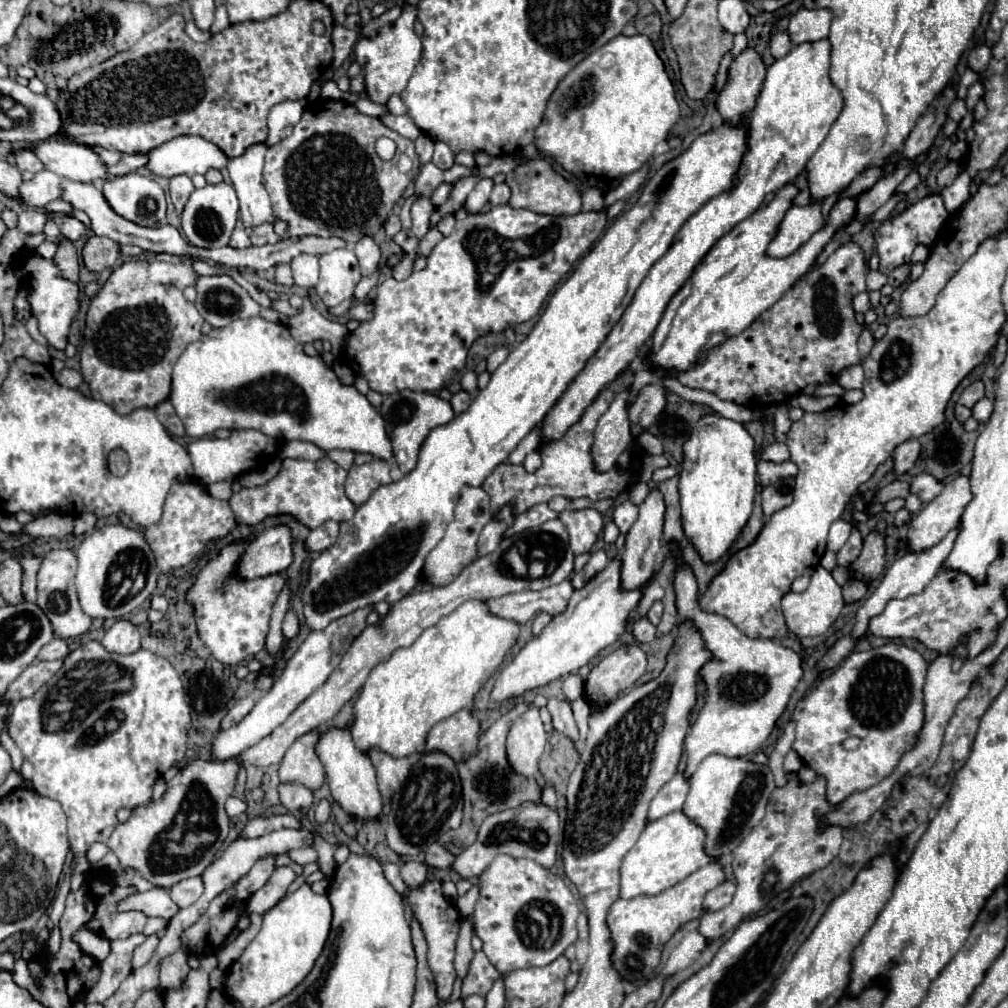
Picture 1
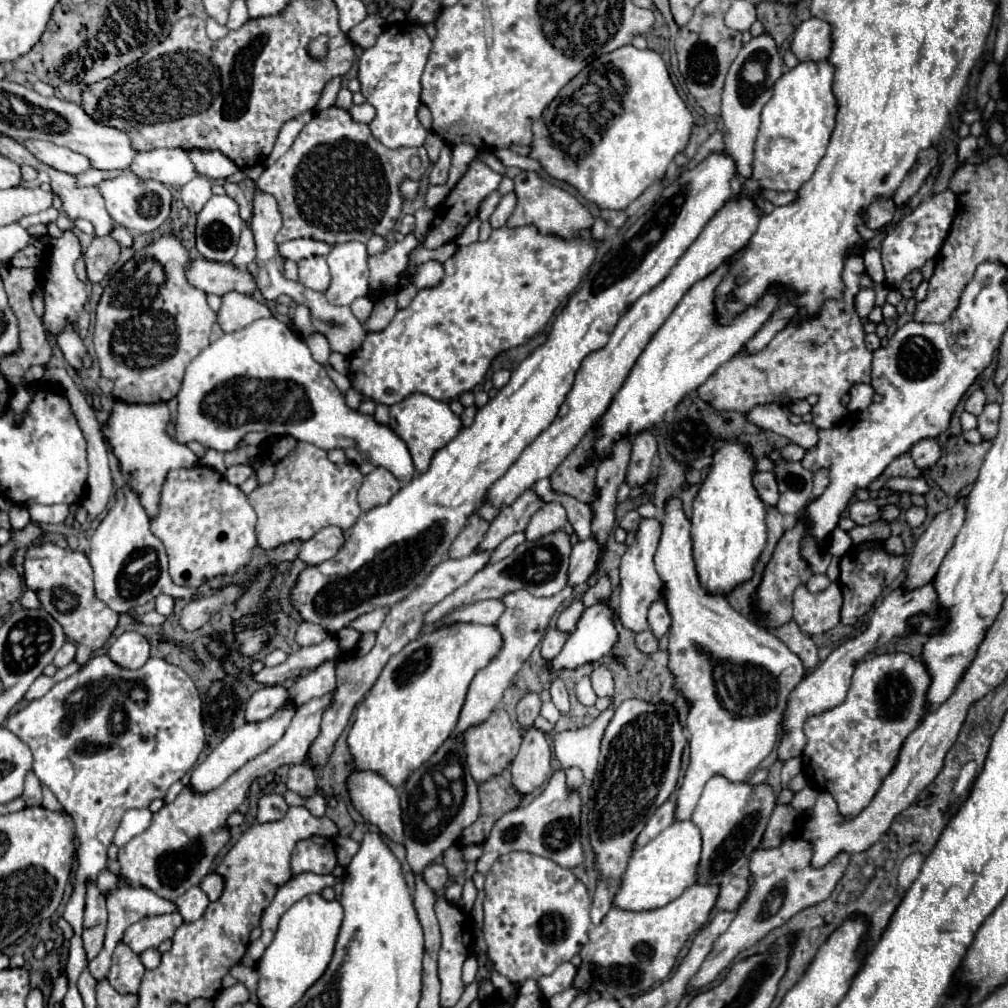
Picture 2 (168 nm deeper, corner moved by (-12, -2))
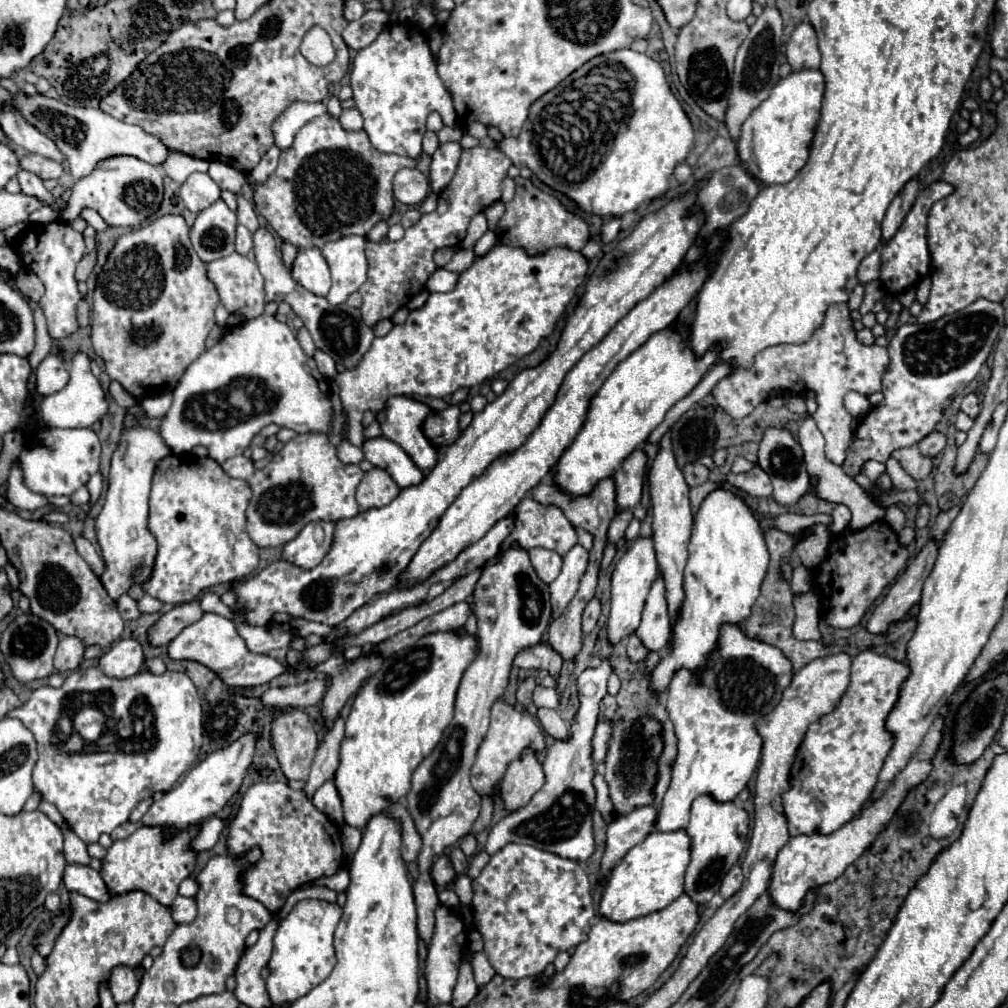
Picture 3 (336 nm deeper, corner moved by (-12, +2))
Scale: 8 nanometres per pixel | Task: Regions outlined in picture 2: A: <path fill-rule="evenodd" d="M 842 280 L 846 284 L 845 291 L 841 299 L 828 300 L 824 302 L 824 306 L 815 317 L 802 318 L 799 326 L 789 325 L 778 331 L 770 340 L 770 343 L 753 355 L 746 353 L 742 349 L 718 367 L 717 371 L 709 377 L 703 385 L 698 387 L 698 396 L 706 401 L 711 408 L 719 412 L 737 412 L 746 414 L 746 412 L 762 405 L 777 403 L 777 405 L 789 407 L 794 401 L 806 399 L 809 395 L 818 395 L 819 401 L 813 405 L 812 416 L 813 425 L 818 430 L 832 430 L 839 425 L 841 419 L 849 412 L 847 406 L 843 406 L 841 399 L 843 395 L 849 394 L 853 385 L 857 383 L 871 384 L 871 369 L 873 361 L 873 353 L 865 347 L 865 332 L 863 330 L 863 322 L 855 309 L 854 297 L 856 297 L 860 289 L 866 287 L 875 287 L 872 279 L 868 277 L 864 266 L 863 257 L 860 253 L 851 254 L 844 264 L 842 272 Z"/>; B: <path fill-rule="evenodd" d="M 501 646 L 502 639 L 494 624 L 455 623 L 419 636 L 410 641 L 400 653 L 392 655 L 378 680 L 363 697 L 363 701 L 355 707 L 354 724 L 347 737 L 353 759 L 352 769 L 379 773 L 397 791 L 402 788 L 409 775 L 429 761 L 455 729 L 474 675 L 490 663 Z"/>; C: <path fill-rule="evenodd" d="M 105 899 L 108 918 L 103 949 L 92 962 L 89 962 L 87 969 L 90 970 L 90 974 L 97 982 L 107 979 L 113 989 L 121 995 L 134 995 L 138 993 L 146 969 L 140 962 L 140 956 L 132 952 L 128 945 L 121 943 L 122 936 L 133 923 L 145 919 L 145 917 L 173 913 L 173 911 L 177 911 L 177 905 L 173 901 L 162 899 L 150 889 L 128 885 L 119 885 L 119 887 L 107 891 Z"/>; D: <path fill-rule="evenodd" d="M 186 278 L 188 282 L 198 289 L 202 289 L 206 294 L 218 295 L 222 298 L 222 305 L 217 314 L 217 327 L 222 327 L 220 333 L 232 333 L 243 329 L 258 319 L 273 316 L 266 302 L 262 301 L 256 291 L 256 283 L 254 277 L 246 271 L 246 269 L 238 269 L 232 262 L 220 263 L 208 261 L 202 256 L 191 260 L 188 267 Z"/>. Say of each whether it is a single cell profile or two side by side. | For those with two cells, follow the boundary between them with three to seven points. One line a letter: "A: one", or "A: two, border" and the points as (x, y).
A: one
B: one
C: two, border (120, 942), (113, 950), (107, 978)
D: two, border (255, 296), (248, 293), (230, 291), (222, 297)

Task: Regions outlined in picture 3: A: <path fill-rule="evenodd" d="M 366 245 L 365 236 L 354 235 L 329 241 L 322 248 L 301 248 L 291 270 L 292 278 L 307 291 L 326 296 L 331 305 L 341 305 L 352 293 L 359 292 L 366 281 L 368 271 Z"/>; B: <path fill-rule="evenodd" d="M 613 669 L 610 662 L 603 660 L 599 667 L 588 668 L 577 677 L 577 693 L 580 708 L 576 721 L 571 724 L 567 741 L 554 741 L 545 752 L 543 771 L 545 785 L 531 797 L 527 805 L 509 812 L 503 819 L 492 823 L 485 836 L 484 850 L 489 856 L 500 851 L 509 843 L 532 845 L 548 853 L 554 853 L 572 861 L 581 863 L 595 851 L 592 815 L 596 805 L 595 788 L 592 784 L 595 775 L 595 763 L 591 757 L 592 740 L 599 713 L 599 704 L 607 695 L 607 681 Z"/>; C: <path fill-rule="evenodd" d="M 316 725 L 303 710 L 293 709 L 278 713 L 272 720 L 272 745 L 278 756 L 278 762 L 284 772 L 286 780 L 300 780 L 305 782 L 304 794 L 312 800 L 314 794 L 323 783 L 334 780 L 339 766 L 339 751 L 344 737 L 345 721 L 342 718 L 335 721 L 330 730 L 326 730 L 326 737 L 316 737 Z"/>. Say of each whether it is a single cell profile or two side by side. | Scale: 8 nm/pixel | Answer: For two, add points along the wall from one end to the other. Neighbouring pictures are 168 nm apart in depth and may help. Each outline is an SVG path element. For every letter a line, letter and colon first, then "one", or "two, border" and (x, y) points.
A: two, border (321, 248), (321, 254), (325, 258), (330, 272), (330, 288), (324, 295)
B: one
C: two, border (321, 737), (313, 759), (305, 781)

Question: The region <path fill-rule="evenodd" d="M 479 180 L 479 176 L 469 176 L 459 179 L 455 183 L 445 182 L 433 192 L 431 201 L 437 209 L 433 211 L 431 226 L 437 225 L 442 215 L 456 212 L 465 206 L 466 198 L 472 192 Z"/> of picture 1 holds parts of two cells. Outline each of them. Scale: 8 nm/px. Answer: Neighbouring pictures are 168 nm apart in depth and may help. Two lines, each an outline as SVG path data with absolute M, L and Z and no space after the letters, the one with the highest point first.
M469 176L459 179L454 184L454 188L450 192L450 197L447 199L446 203L440 205L437 209L433 211L430 222L431 226L437 225L442 215L448 212L456 212L465 206L466 198L469 193L472 192L474 186L479 180L479 176Z
M450 182L441 183L440 186L433 192L431 201L435 207L440 207L446 203L450 197L450 192L454 188L454 184Z

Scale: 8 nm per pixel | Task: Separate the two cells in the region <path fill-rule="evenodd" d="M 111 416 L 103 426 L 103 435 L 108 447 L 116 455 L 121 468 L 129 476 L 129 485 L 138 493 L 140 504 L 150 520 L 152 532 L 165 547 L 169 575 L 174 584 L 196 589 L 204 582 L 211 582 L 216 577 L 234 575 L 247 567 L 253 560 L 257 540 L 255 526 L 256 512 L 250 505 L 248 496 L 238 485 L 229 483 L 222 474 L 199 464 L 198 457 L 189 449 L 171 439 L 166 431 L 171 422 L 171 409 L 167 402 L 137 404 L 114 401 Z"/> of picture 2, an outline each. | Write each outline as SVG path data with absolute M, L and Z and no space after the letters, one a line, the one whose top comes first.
M114 401L111 416L103 426L103 435L108 447L116 455L121 468L129 476L129 485L138 493L140 504L148 518L158 513L158 502L163 483L170 470L194 467L199 464L198 457L189 449L171 439L166 431L171 422L171 409L167 402L137 404Z
M196 464L190 468L170 470L166 475L160 492L158 513L151 518L149 527L150 532L158 537L165 547L169 575L174 584L196 589L204 582L211 582L223 575L234 575L247 567L253 560L257 547L256 522L256 512L250 505L248 496L238 485L229 483L215 469Z

